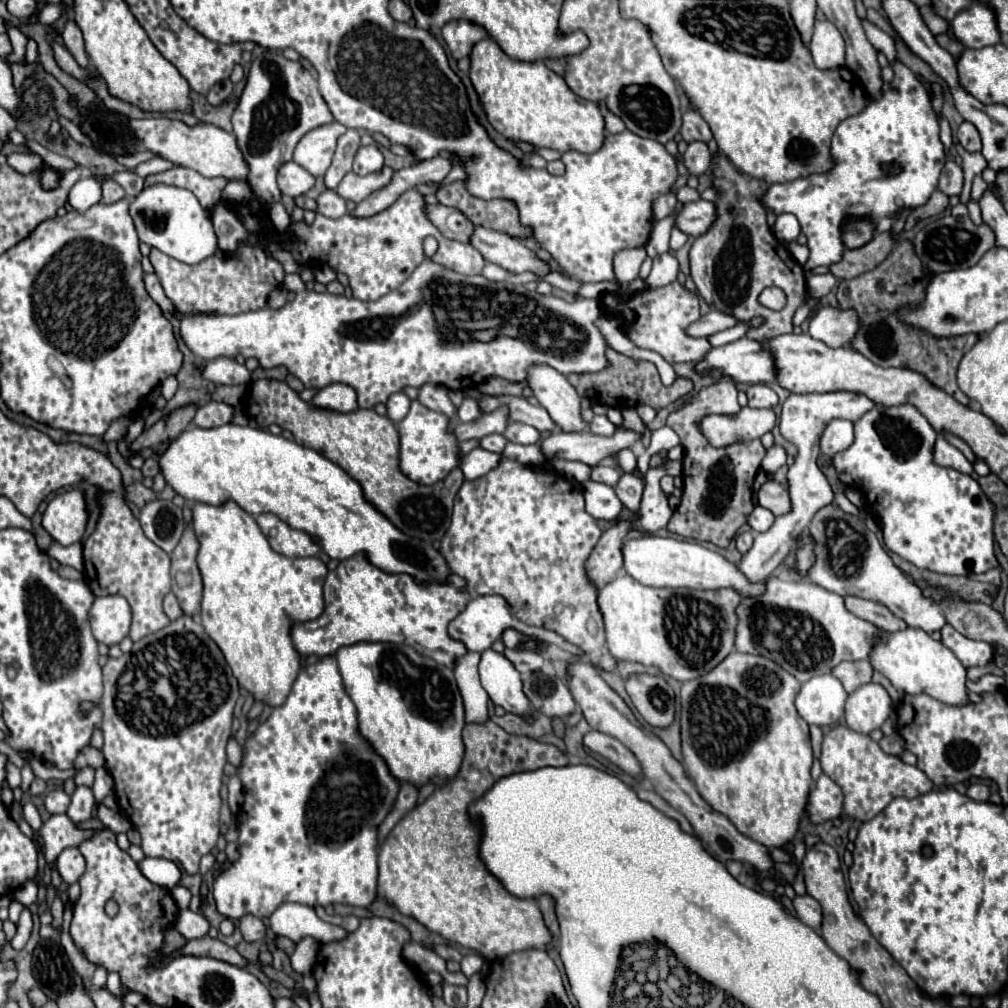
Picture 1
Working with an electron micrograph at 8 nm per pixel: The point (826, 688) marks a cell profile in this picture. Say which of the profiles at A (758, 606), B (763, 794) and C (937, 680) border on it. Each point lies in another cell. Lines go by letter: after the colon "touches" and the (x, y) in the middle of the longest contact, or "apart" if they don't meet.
A: touches (815, 675)
B: touches (797, 709)
C: apart

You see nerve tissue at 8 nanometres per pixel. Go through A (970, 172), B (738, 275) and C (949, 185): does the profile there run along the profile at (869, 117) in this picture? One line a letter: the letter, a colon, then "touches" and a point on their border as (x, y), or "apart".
A: apart
B: touches (759, 199)
C: touches (940, 172)

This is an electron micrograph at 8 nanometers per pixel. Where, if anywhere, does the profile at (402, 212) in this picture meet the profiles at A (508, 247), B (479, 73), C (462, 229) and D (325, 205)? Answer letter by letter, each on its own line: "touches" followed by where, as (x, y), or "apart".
A: touches (478, 251)
B: apart
C: touches (439, 229)
D: touches (330, 217)

